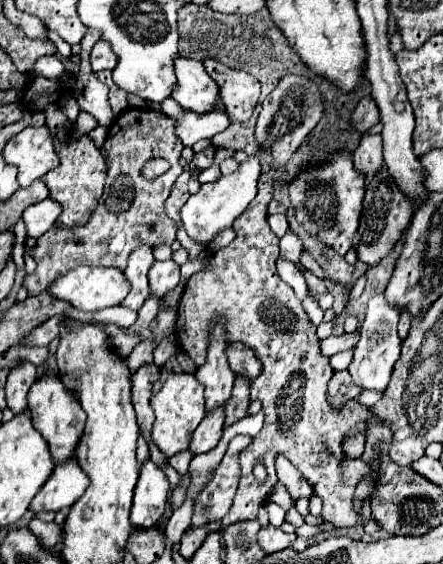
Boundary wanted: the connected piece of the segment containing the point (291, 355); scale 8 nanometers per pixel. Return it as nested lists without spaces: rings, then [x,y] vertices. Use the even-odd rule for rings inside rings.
[[[274,169],[260,177],[258,195],[234,221],[232,229],[236,231],[236,239],[228,247],[218,249],[210,263],[188,279],[176,319],[178,343],[196,365],[206,361],[210,325],[220,315],[226,317],[226,339],[248,343],[264,363],[264,371],[250,389],[250,399],[260,399],[262,411],[266,411],[264,427],[240,453],[242,479],[234,503],[222,519],[222,527],[244,519],[256,519],[256,513],[266,501],[268,491],[278,481],[274,469],[274,457],[278,453],[284,453],[302,471],[314,493],[322,499],[324,521],[332,523],[336,529],[366,525],[370,521],[370,505],[366,503],[362,513],[356,513],[352,497],[358,481],[368,473],[370,467],[362,459],[348,459],[342,451],[342,445],[348,429],[358,421],[364,421],[366,427],[380,423],[370,417],[368,407],[360,405],[358,401],[348,401],[340,411],[334,411],[326,399],[332,367],[328,359],[320,355],[316,327],[310,325],[302,303],[296,299],[292,287],[278,277],[274,265],[280,255],[278,237],[266,223],[266,207],[272,201],[274,185],[272,173]],[[258,461],[262,461],[268,471],[264,483],[258,483],[252,473]]]

